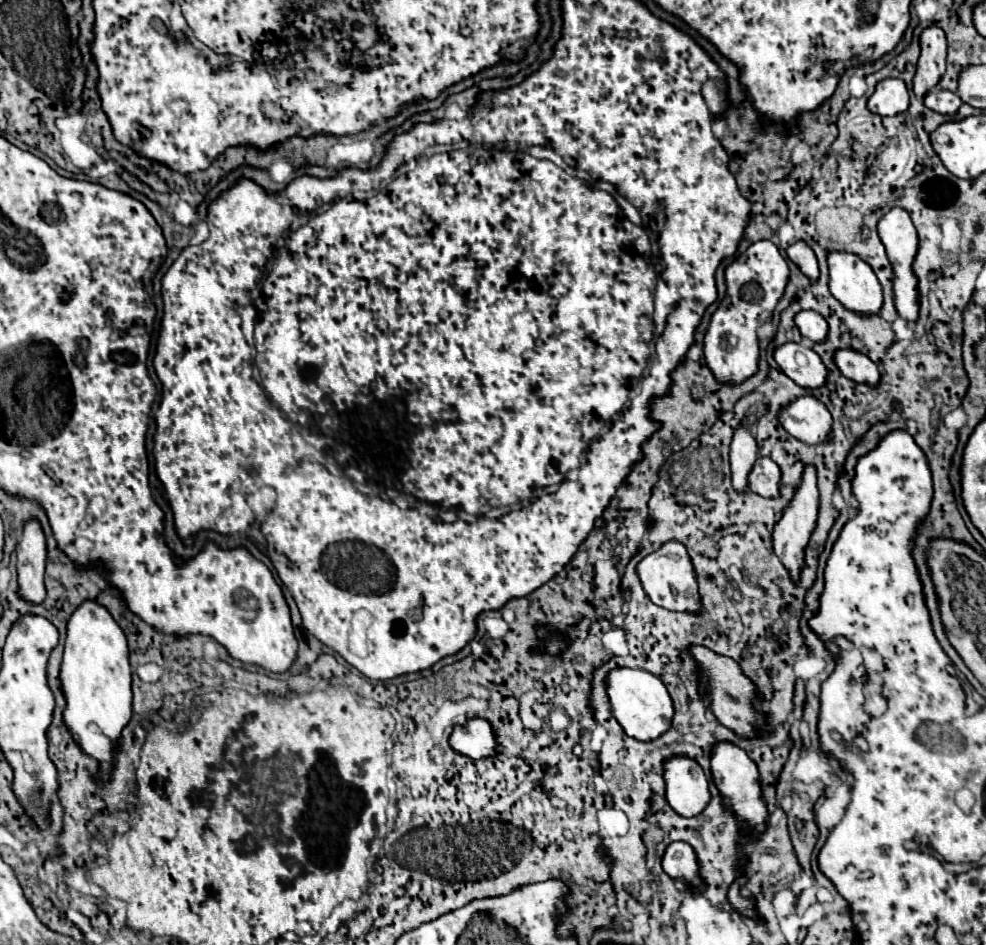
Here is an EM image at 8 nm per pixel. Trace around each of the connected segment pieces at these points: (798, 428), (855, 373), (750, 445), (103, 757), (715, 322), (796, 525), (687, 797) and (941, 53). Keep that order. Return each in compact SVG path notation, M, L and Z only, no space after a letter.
M805 394L779 410L779 424L805 444L821 444L831 432L829 410L813 396Z
M851 348L837 350L833 354L833 360L835 360L837 368L841 370L841 374L845 374L847 378L851 378L855 382L867 382L867 384L875 386L881 378L877 364L871 362L865 354L853 352Z
M741 422L739 428L735 430L735 436L731 442L731 452L729 452L731 478L733 478L735 490L743 490L747 486L747 474L755 460L757 460L755 436L753 436L749 424Z
M85 600L69 618L67 622L67 642L65 642L65 654L61 664L61 686L65 692L67 708L63 712L63 720L73 732L73 738L83 748L83 752L91 754L93 758L101 760L101 778L107 780L107 774L113 766L113 744L119 738L123 726L131 720L131 666L129 666L129 648L127 648L127 636L119 628L119 624L113 620L109 610L93 600Z
M771 240L753 242L743 254L739 254L725 270L727 298L719 304L711 316L707 334L703 338L705 360L713 374L721 382L739 384L757 372L757 328L759 328L759 308L773 312L775 304L783 296L785 284L789 280L789 268L779 248Z
M805 464L803 474L801 474L801 484L795 488L793 498L789 500L789 504L783 508L783 516L781 520L775 524L773 528L773 550L777 554L777 558L785 564L785 568L789 570L789 574L793 576L793 580L797 580L797 574L803 566L803 548L809 542L809 536L815 528L815 520L817 520L817 508L819 508L819 492L817 492L817 472L813 468L813 464Z
M671 756L663 764L663 780L667 788L667 802L685 816L697 816L709 802L709 788L703 768L685 756Z
M937 26L925 28L921 32L919 42L921 42L921 54L913 78L913 92L917 98L923 98L927 90L935 88L935 84L945 72L947 42L945 42L945 32Z

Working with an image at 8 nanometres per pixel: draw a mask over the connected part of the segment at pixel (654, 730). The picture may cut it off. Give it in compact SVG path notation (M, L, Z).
M613 668L607 674L607 696L611 712L627 736L637 740L655 740L669 730L673 718L673 704L665 684L655 674L635 668Z

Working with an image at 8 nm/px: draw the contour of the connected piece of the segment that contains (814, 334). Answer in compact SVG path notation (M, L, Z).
M801 310L795 316L795 324L801 330L801 336L805 336L813 342L823 342L827 336L827 322L819 312Z

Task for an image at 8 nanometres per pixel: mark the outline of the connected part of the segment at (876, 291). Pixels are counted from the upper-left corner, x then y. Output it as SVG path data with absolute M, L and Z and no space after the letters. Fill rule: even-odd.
M829 252L829 290L849 310L859 314L875 314L883 304L881 284L857 254Z

